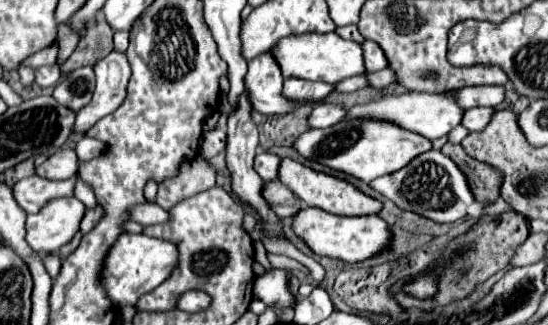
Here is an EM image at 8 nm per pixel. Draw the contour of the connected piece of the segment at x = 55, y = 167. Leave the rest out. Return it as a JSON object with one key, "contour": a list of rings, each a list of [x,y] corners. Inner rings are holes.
{"contour":[[[59,149],[43,165],[37,167],[37,175],[47,179],[69,179],[77,173],[79,157],[73,149]]]}

